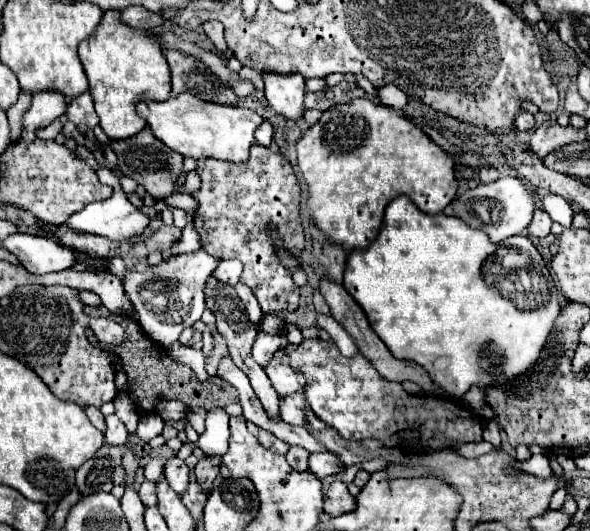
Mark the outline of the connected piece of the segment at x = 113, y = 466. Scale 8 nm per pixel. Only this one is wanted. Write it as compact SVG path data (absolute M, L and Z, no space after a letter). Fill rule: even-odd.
M106 444L102 450L96 452L96 458L86 460L76 470L76 488L82 496L94 492L110 492L114 484L122 484L126 480L122 468L122 446Z

